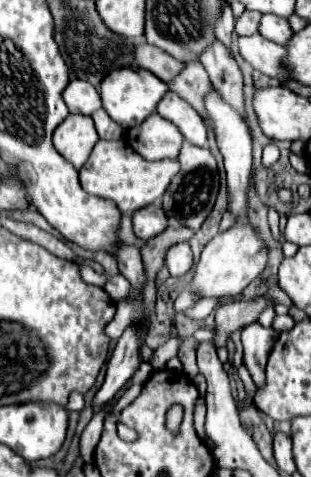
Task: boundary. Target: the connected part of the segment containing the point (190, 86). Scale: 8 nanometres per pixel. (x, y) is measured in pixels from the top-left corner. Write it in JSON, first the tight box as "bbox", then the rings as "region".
{"bbox":[171,63,215,131],"region":[[[187,63],[187,67],[181,71],[181,75],[177,75],[175,81],[171,83],[171,89],[203,117],[205,125],[211,131],[215,129],[211,125],[211,117],[207,117],[207,109],[203,105],[203,97],[207,97],[207,89],[211,89],[211,81],[201,63]]]}

